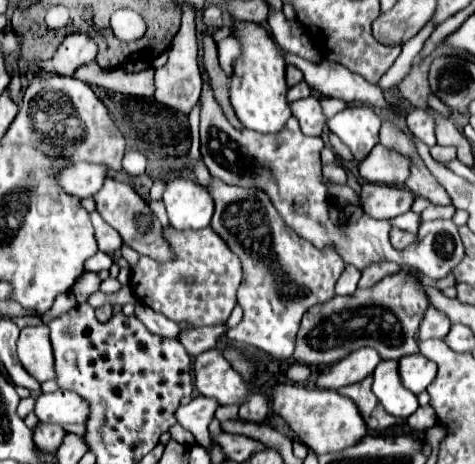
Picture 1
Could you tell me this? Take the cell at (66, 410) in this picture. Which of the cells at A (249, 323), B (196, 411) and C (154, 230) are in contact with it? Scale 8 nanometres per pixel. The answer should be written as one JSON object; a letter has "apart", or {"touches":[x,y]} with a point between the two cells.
{"A":"apart","B":"apart","C":"apart"}

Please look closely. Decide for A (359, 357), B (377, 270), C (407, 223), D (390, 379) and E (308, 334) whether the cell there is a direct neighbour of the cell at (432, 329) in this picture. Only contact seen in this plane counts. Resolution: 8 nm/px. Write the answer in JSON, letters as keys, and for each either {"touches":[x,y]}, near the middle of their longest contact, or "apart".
{"A":"apart","B":"apart","C":"apart","D":"apart","E":{"touches":[420,323]}}

